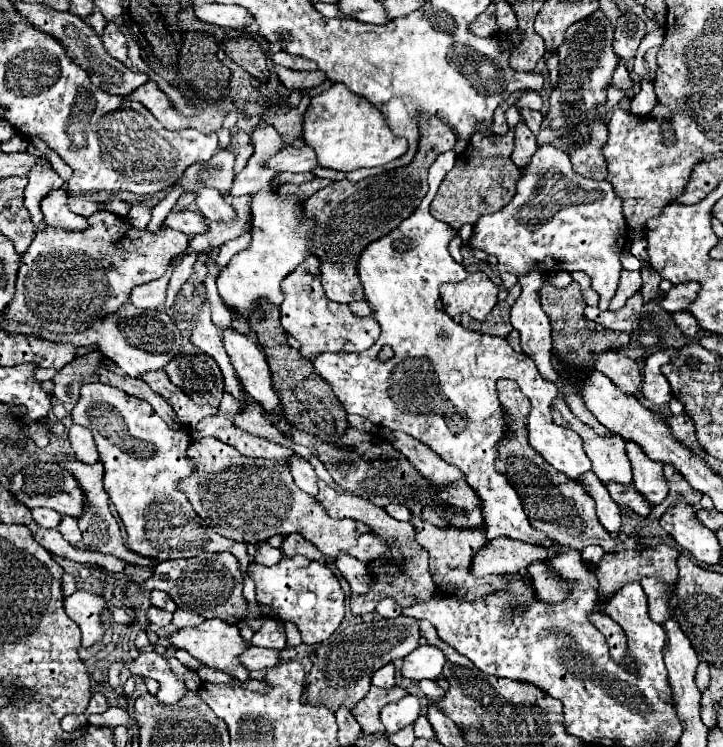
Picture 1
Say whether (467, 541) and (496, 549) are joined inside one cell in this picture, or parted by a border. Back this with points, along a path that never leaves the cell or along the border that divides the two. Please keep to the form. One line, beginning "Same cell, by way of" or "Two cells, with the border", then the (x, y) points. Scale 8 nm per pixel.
Two cells, with the border (488, 541), (488, 544), (481, 548), (481, 551), (477, 552), (476, 556), (473, 556), (472, 564), (469, 566), (471, 571)

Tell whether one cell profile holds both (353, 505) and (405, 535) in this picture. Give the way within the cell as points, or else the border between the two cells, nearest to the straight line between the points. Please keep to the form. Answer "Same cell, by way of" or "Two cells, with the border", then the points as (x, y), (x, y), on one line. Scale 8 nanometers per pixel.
Same cell, by way of (375, 522)

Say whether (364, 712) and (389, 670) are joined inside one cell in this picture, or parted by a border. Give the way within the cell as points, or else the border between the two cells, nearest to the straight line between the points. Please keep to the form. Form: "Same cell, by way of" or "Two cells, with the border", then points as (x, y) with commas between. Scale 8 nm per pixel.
Two cells, with the border (370, 685), (382, 689), (396, 687)

